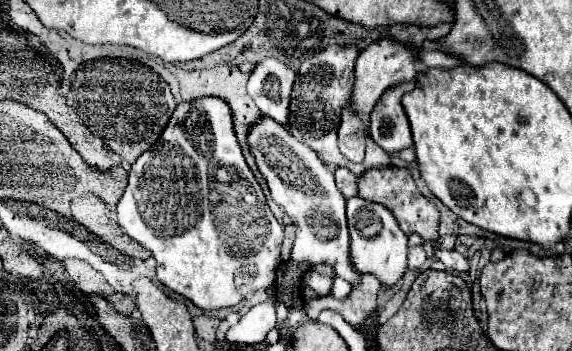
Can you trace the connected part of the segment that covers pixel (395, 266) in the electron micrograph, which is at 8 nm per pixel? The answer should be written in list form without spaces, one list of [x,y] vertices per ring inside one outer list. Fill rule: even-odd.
[[[352,196],[346,200],[346,212],[348,212],[348,230],[352,238],[352,264],[354,270],[360,274],[376,274],[376,278],[384,286],[394,286],[404,270],[406,270],[406,254],[408,254],[408,236],[400,230],[396,224],[396,218],[388,208],[368,202],[360,196]]]

